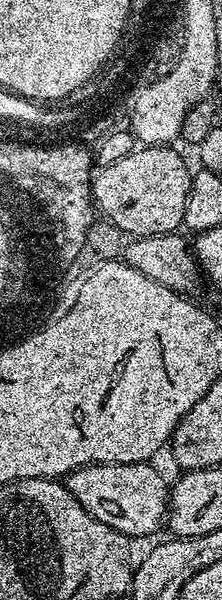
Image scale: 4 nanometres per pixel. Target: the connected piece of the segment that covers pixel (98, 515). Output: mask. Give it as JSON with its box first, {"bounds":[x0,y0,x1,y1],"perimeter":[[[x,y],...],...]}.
{"bounds":[65,462,159,538],"perimeter":[[[139,462],[80,466],[66,475],[65,489],[93,520],[101,520],[120,536],[139,538],[154,526],[159,504],[159,494],[141,467]]]}

